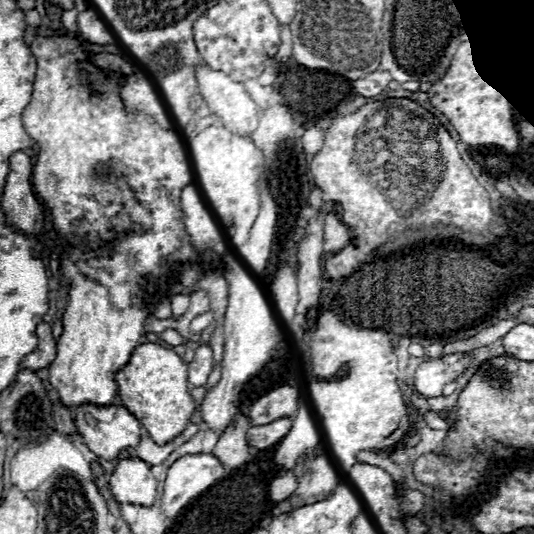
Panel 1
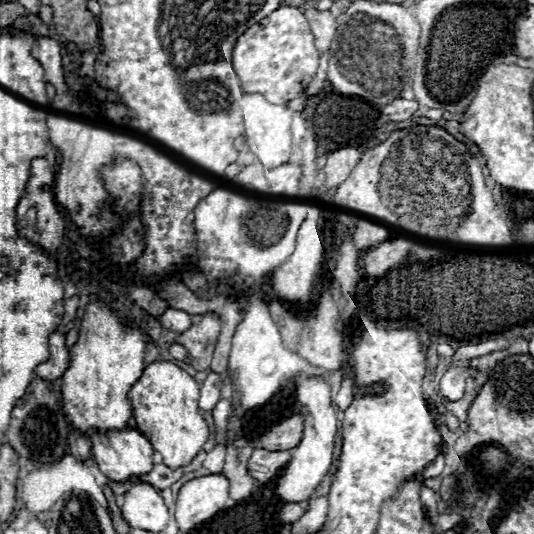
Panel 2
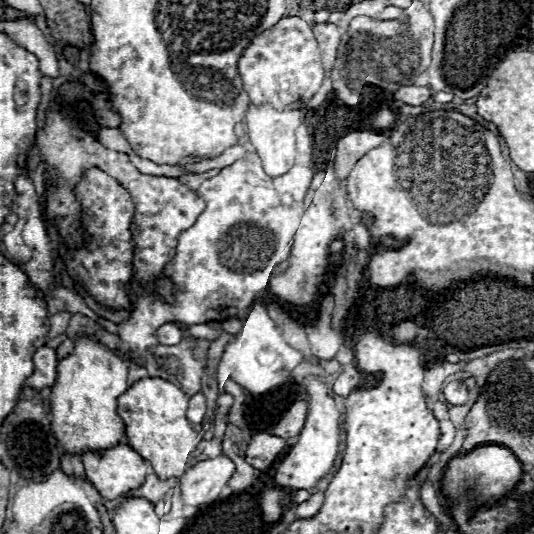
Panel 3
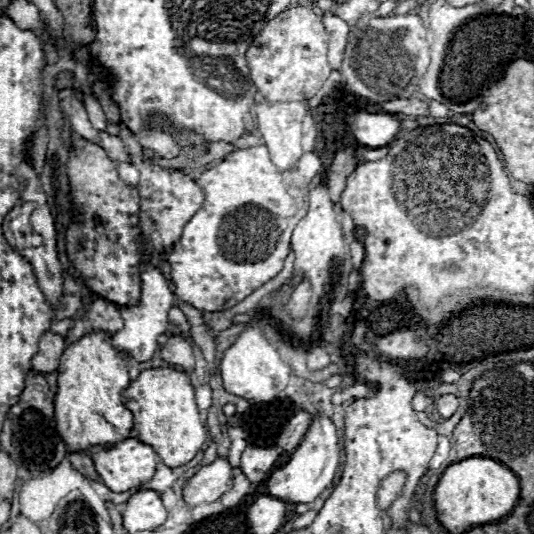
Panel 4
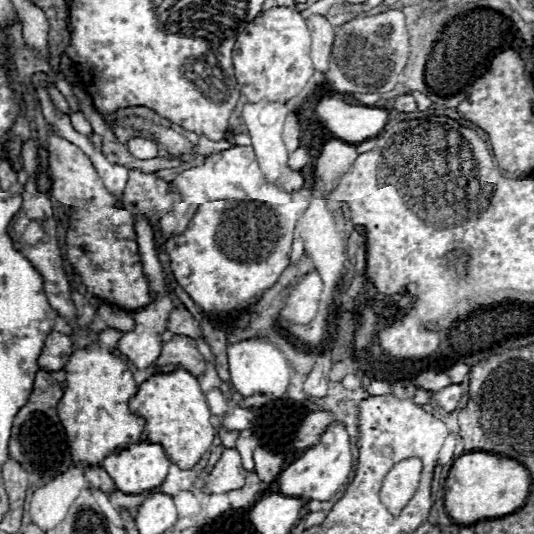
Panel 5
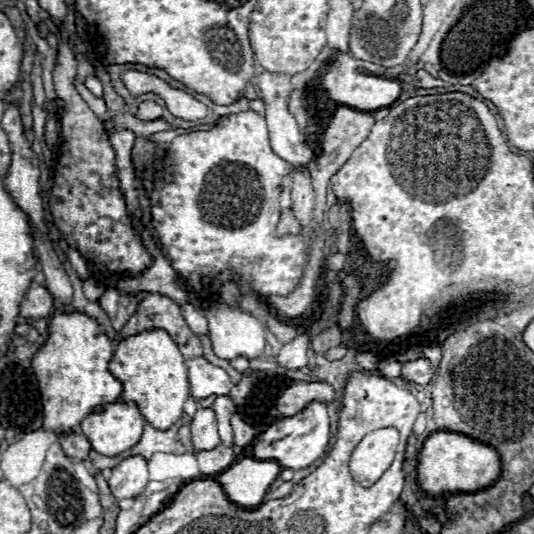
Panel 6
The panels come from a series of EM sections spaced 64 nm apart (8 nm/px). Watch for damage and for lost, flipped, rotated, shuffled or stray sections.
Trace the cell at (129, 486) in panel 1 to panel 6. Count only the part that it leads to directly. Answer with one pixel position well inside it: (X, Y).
(129, 479)

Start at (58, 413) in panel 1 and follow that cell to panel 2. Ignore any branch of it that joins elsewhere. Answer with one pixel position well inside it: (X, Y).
(80, 447)

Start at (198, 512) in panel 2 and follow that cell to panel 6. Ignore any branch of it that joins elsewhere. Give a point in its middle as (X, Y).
(205, 432)

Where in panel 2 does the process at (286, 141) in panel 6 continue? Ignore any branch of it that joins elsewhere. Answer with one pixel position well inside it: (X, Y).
(270, 127)

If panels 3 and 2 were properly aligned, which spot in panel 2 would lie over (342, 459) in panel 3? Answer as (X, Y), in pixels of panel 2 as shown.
(343, 471)

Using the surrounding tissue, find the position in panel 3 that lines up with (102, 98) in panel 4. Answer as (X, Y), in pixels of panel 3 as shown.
(97, 110)

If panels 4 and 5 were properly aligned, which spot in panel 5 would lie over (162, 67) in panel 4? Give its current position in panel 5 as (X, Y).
(143, 66)

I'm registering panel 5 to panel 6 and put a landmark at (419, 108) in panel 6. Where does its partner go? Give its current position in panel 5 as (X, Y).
(409, 133)

